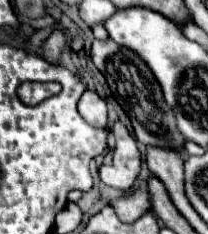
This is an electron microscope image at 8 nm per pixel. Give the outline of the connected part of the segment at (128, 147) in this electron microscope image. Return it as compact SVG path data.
M115 120L111 124L111 132L115 134L113 164L101 166L99 176L105 184L127 192L141 172L141 154L137 150L133 136L129 134L121 120Z

